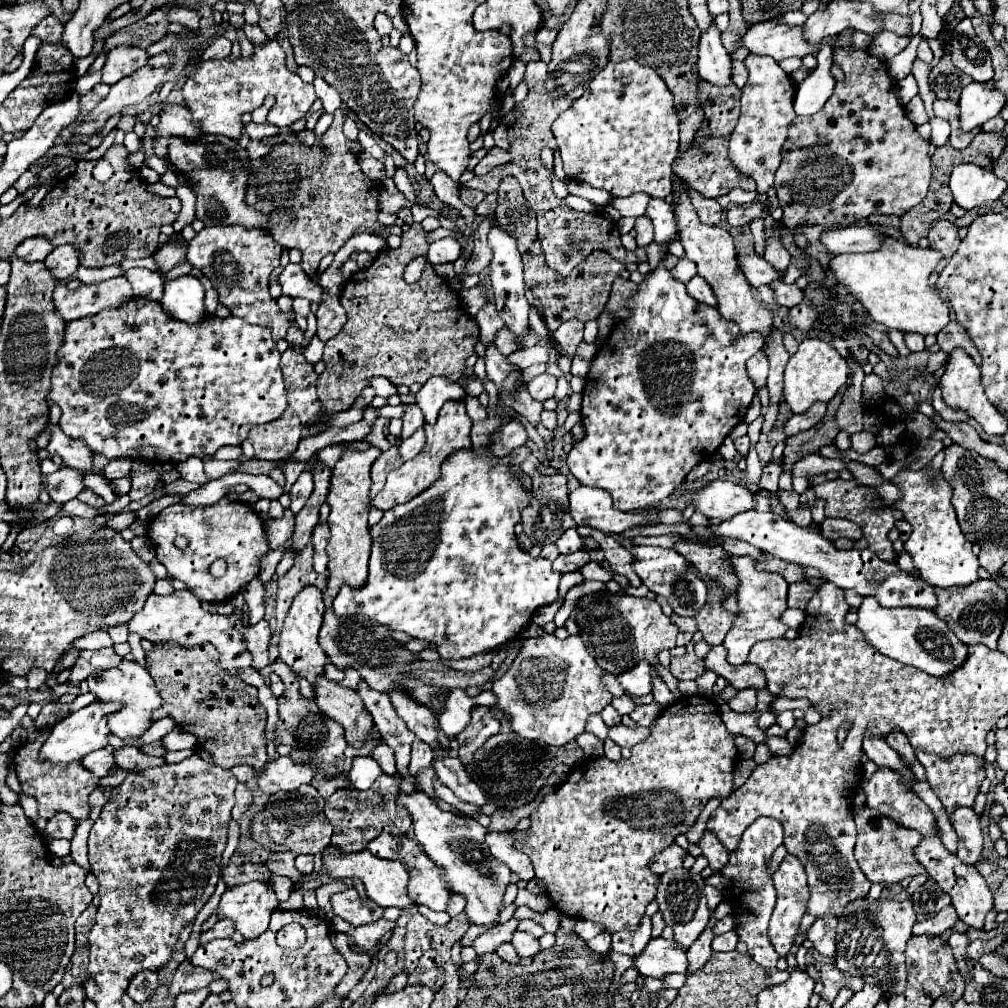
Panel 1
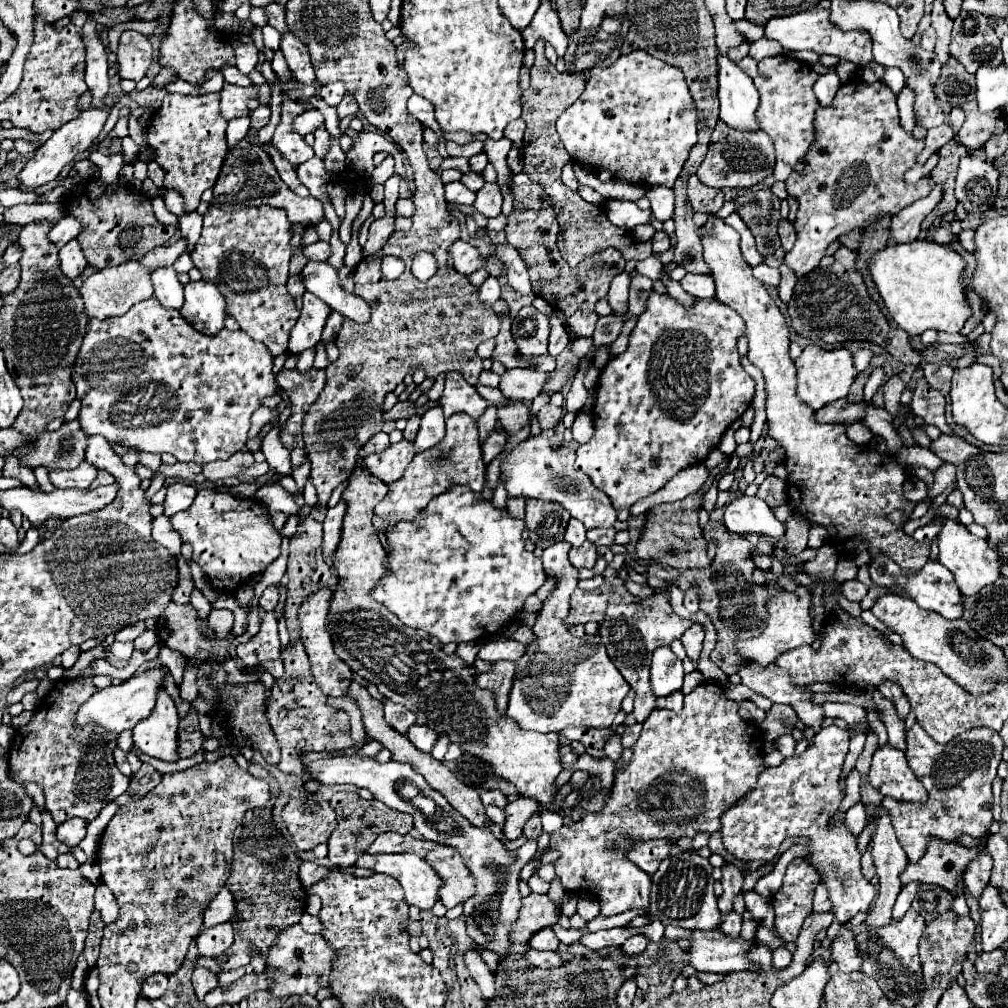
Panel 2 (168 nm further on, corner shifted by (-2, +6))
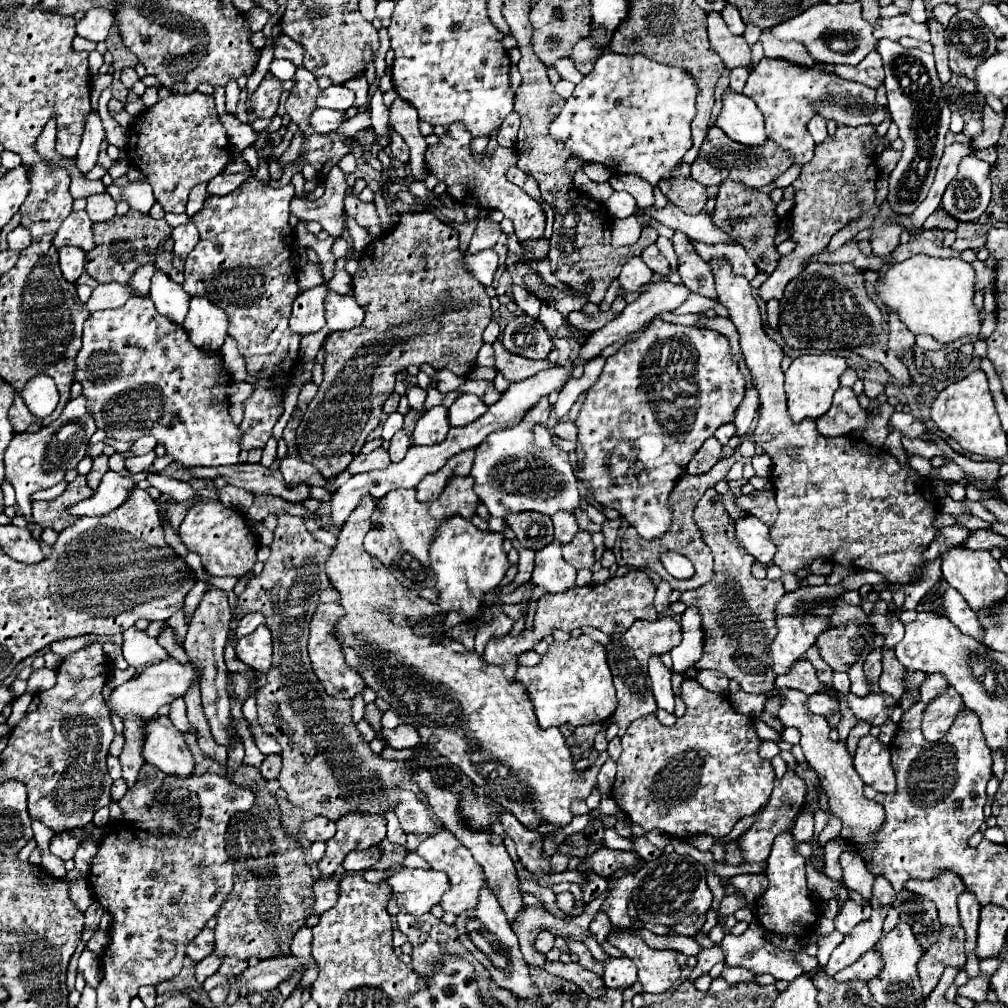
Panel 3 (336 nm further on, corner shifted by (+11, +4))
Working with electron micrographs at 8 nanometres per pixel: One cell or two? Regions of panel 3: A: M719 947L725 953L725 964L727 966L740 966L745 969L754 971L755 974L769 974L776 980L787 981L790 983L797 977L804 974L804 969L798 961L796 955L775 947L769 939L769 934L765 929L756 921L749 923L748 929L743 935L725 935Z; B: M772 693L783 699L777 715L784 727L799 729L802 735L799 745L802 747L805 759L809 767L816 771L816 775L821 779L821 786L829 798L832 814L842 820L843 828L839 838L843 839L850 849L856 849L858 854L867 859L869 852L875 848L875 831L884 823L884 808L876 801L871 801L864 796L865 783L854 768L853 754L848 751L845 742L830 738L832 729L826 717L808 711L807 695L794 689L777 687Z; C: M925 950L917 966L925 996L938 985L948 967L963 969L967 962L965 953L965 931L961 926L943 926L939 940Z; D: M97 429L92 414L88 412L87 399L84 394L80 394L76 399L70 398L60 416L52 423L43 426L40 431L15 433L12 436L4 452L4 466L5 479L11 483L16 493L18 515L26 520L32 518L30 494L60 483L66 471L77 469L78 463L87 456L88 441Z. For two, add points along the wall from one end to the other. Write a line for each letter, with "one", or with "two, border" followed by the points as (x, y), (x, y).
A: one
B: one
C: one
D: one

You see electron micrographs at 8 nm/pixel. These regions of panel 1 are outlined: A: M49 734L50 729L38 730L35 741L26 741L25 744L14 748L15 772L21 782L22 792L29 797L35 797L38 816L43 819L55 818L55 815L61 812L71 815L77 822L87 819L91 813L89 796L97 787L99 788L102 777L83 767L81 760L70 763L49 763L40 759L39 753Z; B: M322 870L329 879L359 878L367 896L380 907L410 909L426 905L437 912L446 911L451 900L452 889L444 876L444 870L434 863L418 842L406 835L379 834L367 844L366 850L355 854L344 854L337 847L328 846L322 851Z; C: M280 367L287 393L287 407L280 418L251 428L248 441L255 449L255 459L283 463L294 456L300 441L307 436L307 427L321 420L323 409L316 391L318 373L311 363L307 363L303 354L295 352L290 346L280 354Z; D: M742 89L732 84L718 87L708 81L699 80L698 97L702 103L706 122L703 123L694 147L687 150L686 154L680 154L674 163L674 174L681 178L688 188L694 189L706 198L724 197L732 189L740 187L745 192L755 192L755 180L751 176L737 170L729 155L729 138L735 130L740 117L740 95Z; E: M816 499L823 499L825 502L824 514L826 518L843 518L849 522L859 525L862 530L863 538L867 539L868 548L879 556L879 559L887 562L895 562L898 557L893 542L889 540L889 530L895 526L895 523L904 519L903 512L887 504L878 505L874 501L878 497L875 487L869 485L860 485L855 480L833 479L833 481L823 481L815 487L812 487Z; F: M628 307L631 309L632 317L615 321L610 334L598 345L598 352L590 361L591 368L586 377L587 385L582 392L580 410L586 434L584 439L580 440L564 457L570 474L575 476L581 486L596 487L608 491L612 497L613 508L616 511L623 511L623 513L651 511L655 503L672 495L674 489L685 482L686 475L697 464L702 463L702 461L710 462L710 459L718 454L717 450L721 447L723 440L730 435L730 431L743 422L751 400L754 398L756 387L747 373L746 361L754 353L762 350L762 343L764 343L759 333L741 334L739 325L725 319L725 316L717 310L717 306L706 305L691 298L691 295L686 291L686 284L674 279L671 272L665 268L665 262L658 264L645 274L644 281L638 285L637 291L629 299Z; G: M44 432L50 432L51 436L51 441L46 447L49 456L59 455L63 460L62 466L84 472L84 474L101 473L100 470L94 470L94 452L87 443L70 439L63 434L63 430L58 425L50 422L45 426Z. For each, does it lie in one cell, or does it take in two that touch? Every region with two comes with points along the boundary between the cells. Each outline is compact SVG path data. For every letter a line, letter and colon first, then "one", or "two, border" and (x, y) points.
A: one
B: two, border (366, 850), (376, 856), (398, 860), (404, 866), (409, 876), (407, 891), (416, 905)
C: one
D: one
E: one
F: one
G: one

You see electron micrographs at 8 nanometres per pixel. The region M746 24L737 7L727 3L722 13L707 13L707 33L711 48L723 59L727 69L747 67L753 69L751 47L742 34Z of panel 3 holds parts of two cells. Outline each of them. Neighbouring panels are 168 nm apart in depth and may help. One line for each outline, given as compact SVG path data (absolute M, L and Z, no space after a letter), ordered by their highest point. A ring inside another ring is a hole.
M727 3L721 14L728 30L733 35L742 36L744 29L746 29L746 24L742 21L740 11L737 10L737 7L734 7L731 3Z
M707 13L707 33L711 48L723 59L727 69L747 67L753 69L751 47L744 37L728 30L720 13Z

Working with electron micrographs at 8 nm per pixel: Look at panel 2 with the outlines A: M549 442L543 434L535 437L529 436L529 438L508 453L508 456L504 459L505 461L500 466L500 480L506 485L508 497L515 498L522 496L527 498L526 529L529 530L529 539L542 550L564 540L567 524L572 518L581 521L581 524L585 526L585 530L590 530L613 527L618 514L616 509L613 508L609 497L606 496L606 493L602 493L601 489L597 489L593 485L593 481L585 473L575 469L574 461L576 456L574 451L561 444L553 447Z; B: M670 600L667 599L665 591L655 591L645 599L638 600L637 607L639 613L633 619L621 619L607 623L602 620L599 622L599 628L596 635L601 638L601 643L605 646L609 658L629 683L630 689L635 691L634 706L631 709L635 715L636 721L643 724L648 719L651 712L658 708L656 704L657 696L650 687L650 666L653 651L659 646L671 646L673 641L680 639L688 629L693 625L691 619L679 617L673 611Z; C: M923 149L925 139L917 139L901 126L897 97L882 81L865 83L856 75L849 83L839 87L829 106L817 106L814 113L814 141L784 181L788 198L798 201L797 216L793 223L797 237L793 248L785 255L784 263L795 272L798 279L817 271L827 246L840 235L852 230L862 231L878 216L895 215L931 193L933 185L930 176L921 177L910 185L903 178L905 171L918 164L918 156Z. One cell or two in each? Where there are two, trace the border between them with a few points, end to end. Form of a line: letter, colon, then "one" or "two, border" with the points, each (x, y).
A: two, border (527, 498), (533, 497), (535, 499), (557, 502), (570, 514), (571, 518)
B: one
C: one

